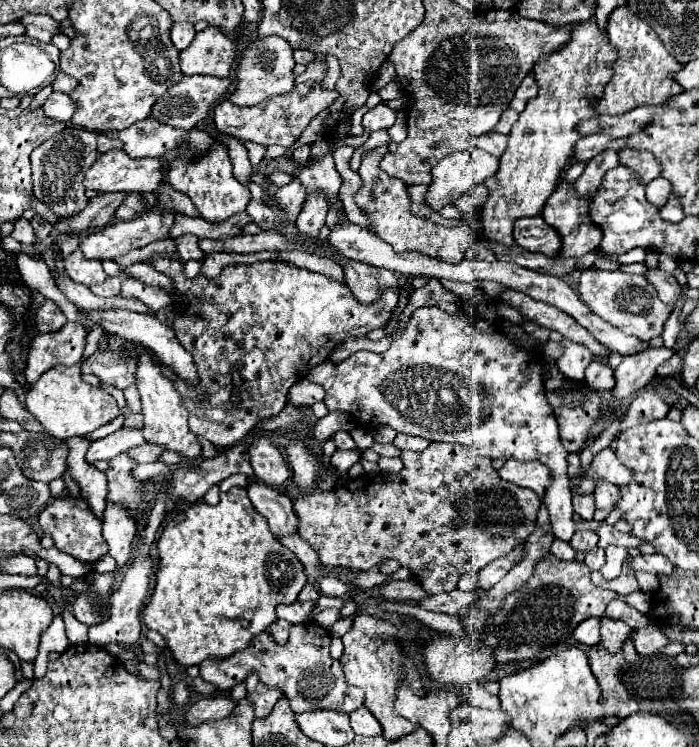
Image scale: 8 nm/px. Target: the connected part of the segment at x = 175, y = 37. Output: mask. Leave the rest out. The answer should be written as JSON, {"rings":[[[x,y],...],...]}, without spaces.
{"rings":[[[174,24],[170,30],[170,38],[176,50],[186,50],[186,46],[190,46],[194,36],[196,36],[196,30],[192,24]]]}

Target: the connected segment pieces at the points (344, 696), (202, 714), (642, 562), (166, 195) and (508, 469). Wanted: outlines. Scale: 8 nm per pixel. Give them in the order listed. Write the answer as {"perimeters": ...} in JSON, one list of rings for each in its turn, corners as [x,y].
{"perimeters":[[[[304,622],[291,626],[286,644],[274,642],[268,634],[258,634],[258,638],[252,638],[250,646],[246,646],[242,654],[234,654],[234,658],[226,658],[222,662],[218,662],[218,658],[208,658],[200,666],[200,676],[218,690],[230,690],[234,684],[244,682],[252,670],[256,670],[264,684],[278,688],[282,690],[282,694],[286,694],[294,714],[324,708],[352,714],[364,704],[362,690],[346,684],[342,666],[338,660],[330,658],[328,648],[330,632],[316,622]]],[[[202,698],[194,702],[186,712],[184,712],[184,722],[190,726],[204,724],[204,720],[220,720],[230,716],[234,708],[232,698]]],[[[640,554],[636,558],[632,558],[630,566],[634,570],[644,570],[644,572],[652,572],[652,574],[672,574],[674,572],[674,564],[668,562],[668,558],[662,558],[662,554]]],[[[161,182],[158,191],[158,204],[169,210],[177,210],[188,216],[199,217],[190,198],[176,190],[166,182]]],[[[508,460],[498,474],[514,482],[518,486],[534,490],[538,496],[546,494],[546,486],[552,482],[550,478],[550,468],[542,466],[542,462],[518,462],[518,460]]]]}

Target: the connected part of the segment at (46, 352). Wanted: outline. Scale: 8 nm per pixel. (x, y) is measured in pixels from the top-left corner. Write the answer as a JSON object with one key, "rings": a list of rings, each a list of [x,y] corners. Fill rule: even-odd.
{"rings":[[[68,322],[62,330],[50,334],[38,334],[30,346],[28,366],[24,370],[26,382],[34,384],[46,370],[56,364],[74,366],[82,362],[86,336],[88,330],[76,322]]]}

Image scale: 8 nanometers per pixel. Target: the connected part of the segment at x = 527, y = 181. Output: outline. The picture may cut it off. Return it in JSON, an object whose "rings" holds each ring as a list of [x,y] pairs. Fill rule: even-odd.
{"rings":[[[592,18],[574,28],[574,34],[566,46],[562,46],[558,52],[552,52],[540,58],[540,62],[534,66],[534,74],[540,86],[538,96],[532,98],[526,110],[520,114],[520,120],[514,124],[514,130],[508,134],[508,148],[500,158],[498,172],[492,178],[488,178],[484,184],[488,188],[488,198],[486,198],[486,204],[482,206],[482,238],[484,240],[504,244],[504,246],[514,246],[516,242],[512,236],[512,228],[514,228],[516,218],[542,214],[546,198],[554,192],[562,170],[572,160],[574,144],[580,140],[580,134],[576,130],[578,122],[584,118],[594,118],[596,114],[596,104],[604,92],[604,86],[614,74],[608,68],[608,64],[614,60],[616,60],[616,52],[610,46],[608,36],[598,30],[596,20]]]}

